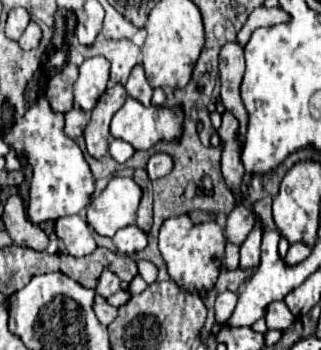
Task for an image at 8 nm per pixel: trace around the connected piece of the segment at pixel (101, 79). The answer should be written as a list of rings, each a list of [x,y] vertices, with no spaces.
[[[104,56],[86,58],[80,64],[80,76],[74,84],[74,102],[90,112],[96,106],[96,100],[104,94],[108,84],[110,64]]]

